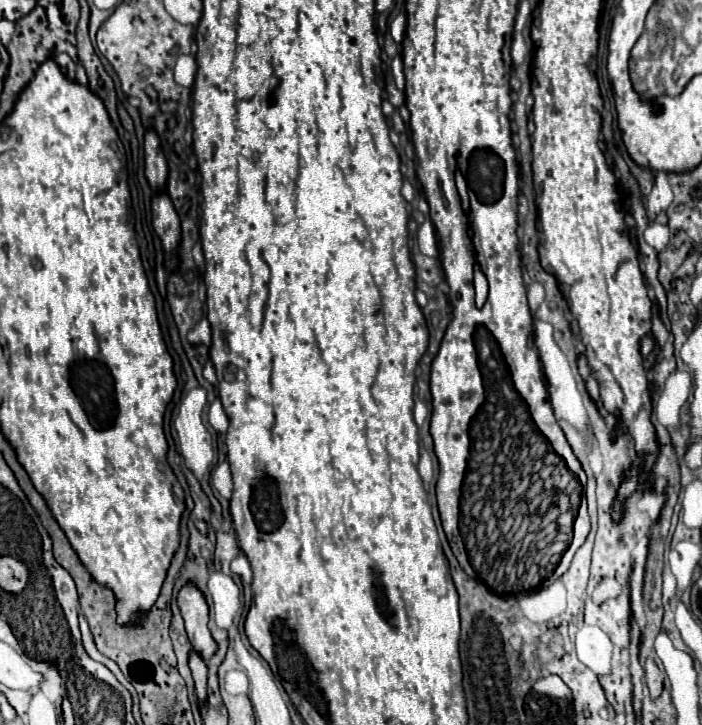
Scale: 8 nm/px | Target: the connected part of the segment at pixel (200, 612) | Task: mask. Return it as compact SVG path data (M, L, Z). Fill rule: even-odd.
M187 582L181 586L177 594L177 604L181 610L181 616L185 620L187 636L191 640L193 650L201 654L201 658L207 662L215 652L215 642L209 634L207 622L209 622L209 606L205 600L205 594L195 582Z

